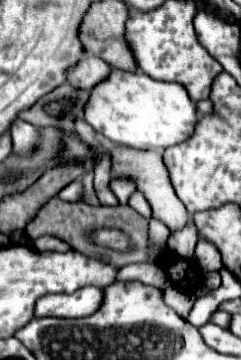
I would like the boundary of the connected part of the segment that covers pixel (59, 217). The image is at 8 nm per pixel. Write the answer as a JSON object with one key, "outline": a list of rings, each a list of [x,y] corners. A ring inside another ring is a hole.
{"outline":[[[53,197],[37,215],[35,219],[31,219],[27,223],[27,237],[29,239],[37,239],[39,235],[53,235],[59,237],[63,241],[67,241],[75,251],[81,251],[87,257],[99,257],[105,263],[111,263],[115,267],[123,267],[129,263],[139,263],[139,261],[151,261],[155,263],[157,259],[149,259],[147,247],[147,219],[143,219],[137,211],[131,211],[129,205],[123,207],[105,207],[105,205],[87,205],[83,201],[61,201],[59,197]],[[87,227],[115,227],[119,231],[123,231],[131,243],[135,243],[135,251],[103,251],[103,247],[95,247],[95,243],[87,243],[87,239],[83,239],[83,231],[87,231]]]}

